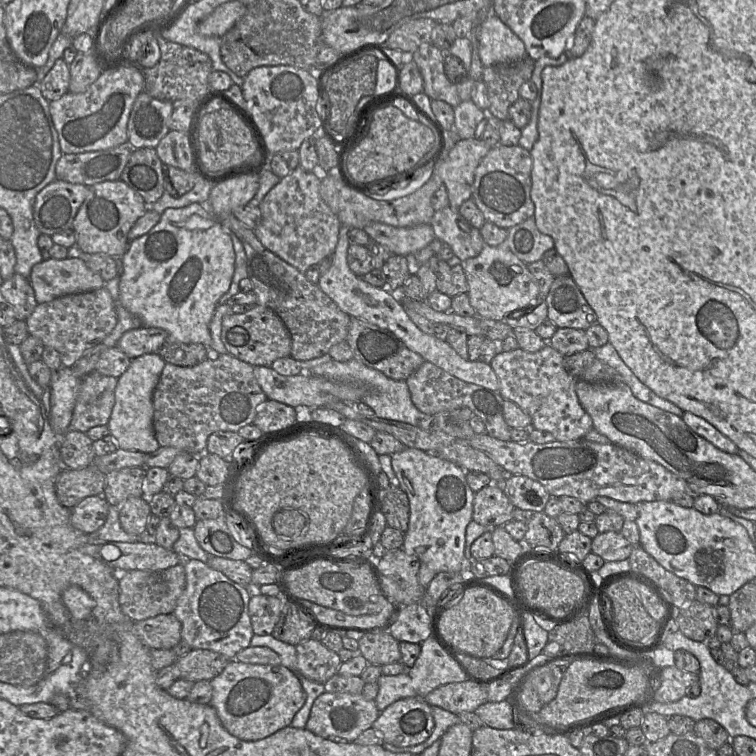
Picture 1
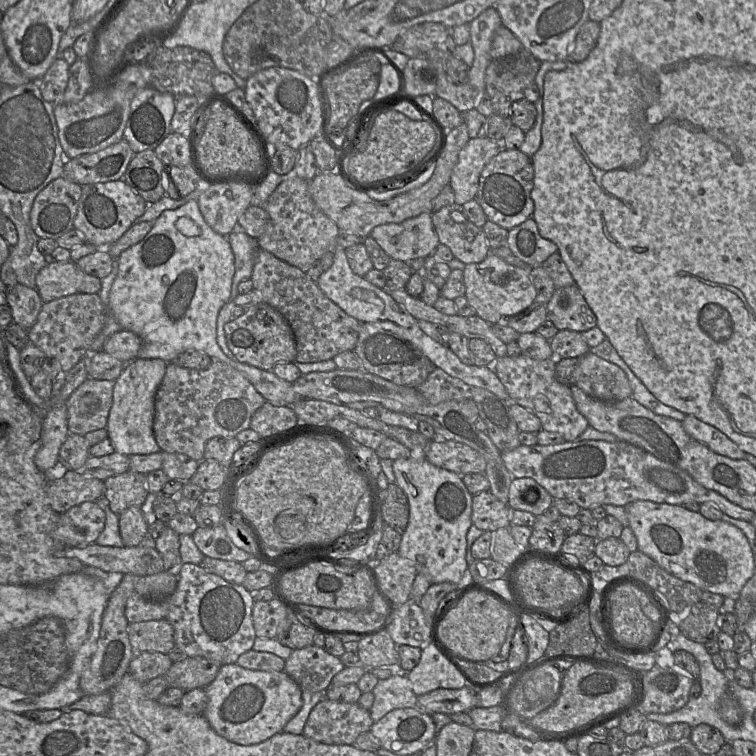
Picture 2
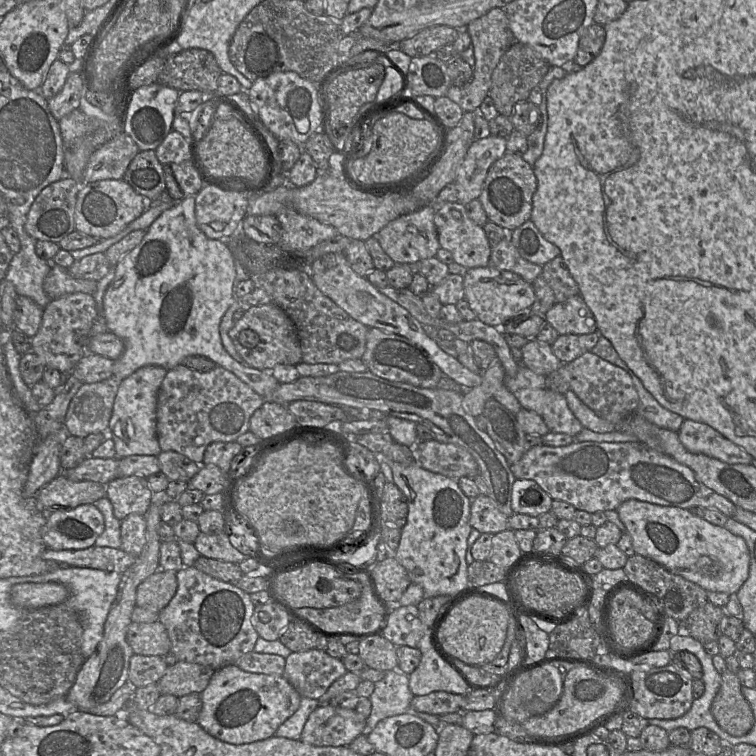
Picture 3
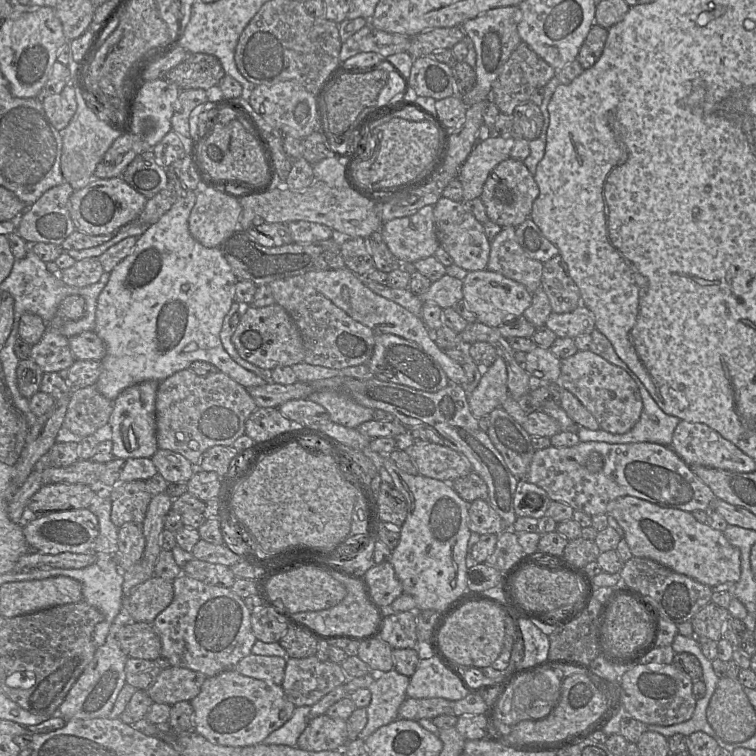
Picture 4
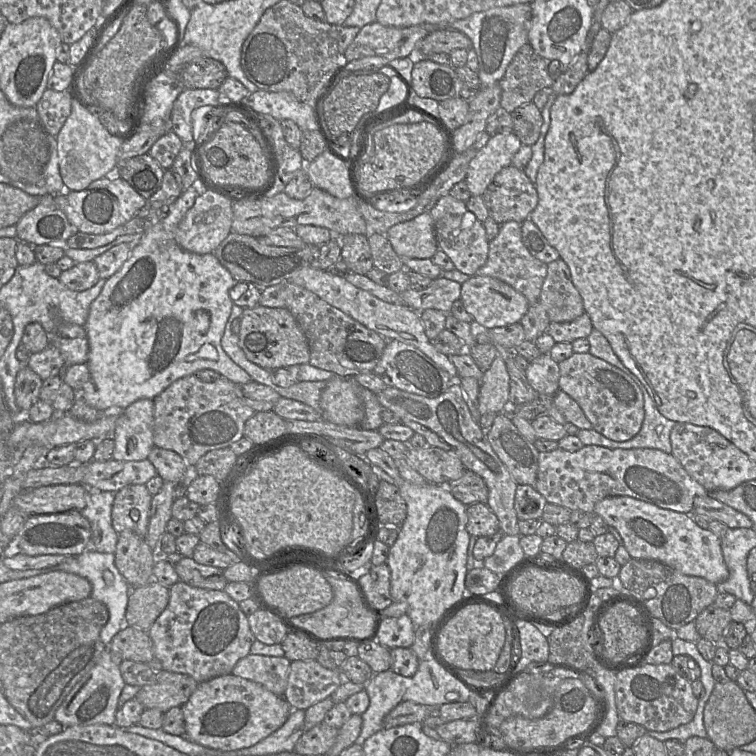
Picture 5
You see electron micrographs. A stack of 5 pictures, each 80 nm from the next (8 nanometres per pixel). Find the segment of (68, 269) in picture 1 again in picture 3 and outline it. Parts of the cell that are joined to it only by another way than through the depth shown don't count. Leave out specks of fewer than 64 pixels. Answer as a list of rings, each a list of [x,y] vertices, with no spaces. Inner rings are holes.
[[[55,265],[44,278],[43,289],[51,300],[75,292],[94,293],[98,281],[74,278],[67,269]]]

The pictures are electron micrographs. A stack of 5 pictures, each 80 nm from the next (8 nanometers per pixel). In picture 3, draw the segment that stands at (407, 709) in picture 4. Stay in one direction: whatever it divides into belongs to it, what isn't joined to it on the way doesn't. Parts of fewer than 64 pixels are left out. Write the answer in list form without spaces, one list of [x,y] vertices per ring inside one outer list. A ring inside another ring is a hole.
[[[435,691],[422,696],[414,696],[411,710],[437,716],[447,713],[462,712],[465,695],[445,691]]]

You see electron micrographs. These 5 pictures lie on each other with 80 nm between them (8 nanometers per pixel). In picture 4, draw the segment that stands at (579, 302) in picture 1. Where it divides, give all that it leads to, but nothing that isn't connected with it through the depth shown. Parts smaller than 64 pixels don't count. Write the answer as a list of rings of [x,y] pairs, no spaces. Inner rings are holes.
[[[584,305],[568,313],[552,312],[545,325],[560,338],[591,334],[596,328],[592,312]]]

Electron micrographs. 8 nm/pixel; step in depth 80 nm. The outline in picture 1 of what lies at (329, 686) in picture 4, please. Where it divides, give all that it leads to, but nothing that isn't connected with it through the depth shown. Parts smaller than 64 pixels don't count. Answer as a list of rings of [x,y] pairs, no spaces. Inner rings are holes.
[[[313,638],[299,643],[296,651],[296,673],[323,685],[338,672],[342,663],[336,652]]]

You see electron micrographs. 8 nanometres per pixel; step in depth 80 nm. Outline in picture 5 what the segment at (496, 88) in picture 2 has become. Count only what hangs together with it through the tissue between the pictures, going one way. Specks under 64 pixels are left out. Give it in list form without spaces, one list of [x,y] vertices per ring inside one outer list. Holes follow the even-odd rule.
[[[529,43],[518,50],[499,81],[502,111],[512,113],[522,105],[532,102],[535,94],[541,89],[552,87],[555,80],[549,73],[548,64],[549,61],[539,56]]]

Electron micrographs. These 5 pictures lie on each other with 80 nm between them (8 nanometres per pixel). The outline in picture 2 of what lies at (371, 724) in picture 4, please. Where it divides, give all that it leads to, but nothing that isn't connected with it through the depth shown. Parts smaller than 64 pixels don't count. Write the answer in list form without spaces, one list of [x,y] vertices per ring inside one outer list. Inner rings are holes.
[[[396,671],[391,677],[378,679],[374,689],[374,702],[370,715],[374,722],[379,721],[388,712],[399,708],[414,708],[420,712],[430,715],[436,725],[436,736],[443,726],[451,722],[451,716],[445,713],[438,713],[419,706],[418,696],[412,689],[408,672]]]

